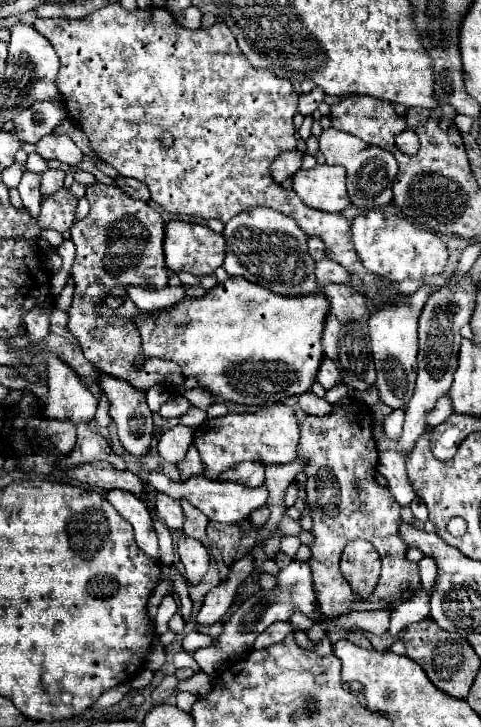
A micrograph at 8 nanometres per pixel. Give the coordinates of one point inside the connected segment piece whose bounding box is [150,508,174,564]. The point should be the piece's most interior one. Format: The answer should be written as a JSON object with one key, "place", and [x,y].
{"place":[166,543]}

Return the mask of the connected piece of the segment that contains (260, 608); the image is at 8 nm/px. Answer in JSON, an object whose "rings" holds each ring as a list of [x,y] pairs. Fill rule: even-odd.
{"rings":[[[294,560],[290,566],[286,566],[284,570],[278,572],[278,588],[274,592],[260,590],[258,594],[250,596],[244,604],[240,604],[238,610],[224,622],[222,632],[212,640],[212,644],[194,652],[194,660],[198,662],[198,666],[202,668],[204,674],[214,676],[214,674],[222,672],[230,660],[248,656],[254,650],[252,644],[260,632],[264,632],[270,624],[274,624],[278,620],[288,620],[296,610],[310,616],[312,620],[318,620],[322,616],[318,610],[318,604],[314,602],[314,590],[312,590],[312,582],[310,582],[310,566],[308,566],[308,562],[298,562],[298,560]]]}

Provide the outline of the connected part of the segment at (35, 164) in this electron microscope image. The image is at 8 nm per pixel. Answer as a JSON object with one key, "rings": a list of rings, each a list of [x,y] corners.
{"rings":[[[37,153],[28,154],[26,167],[27,167],[27,170],[30,170],[30,171],[35,172],[35,173],[39,173],[39,174],[44,173],[49,168],[47,161],[44,160]]]}

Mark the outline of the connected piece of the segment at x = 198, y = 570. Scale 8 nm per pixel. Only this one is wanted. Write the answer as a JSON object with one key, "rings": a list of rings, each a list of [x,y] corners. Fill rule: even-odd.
{"rings":[[[188,536],[178,538],[176,546],[178,546],[178,556],[180,556],[180,562],[186,570],[190,584],[198,584],[202,580],[202,576],[206,574],[208,564],[210,564],[208,550],[198,540],[188,538]]]}

